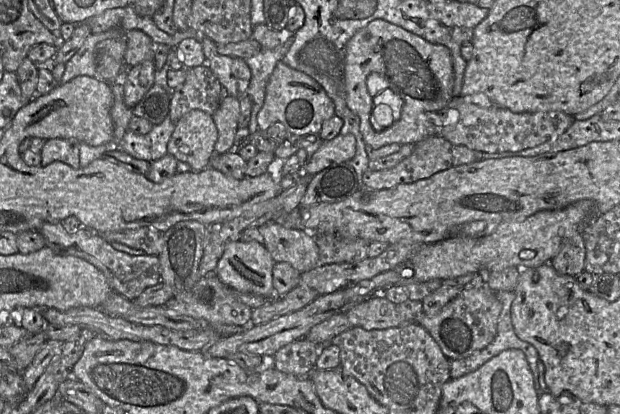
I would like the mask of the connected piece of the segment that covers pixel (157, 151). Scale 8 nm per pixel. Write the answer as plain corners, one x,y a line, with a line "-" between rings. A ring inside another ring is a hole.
169,115
152,130
144,135
127,130
119,143
119,149
136,159
152,162
166,155
169,139
174,131
175,123

